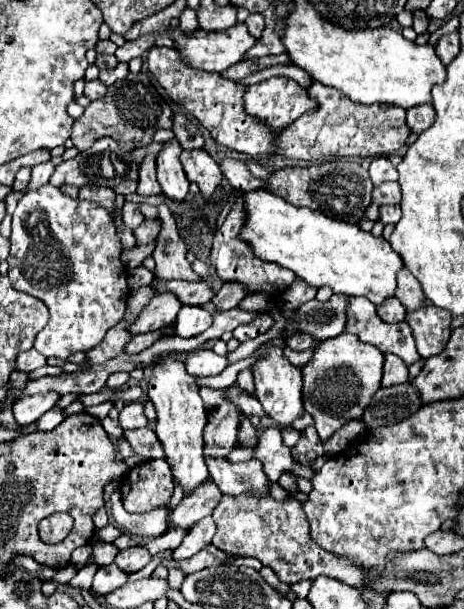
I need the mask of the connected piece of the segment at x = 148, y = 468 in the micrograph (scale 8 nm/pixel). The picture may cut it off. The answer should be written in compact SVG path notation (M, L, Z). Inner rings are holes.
M147 460L131 468L121 480L121 498L127 512L163 508L173 496L173 476L165 460Z

